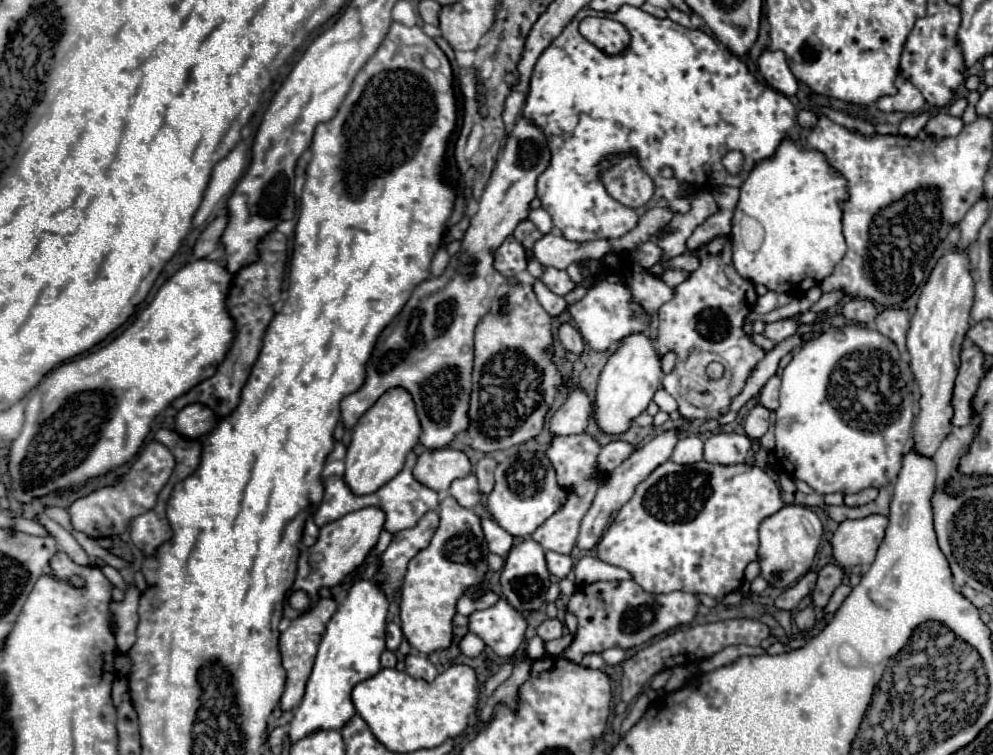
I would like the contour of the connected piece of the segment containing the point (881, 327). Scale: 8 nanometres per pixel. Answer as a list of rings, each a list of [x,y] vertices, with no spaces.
[[[886,308],[876,318],[874,328],[882,334],[886,334],[900,350],[900,354],[906,352],[906,332],[910,324],[910,312],[906,308]]]

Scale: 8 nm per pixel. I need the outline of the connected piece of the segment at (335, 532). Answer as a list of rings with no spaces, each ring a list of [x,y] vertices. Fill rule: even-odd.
[[[374,508],[356,510],[354,514],[346,514],[346,518],[340,518],[338,522],[322,526],[316,544],[300,550],[298,572],[292,590],[306,590],[310,594],[310,600],[316,604],[320,600],[318,596],[320,588],[332,588],[340,584],[348,572],[352,572],[356,566],[364,562],[370,548],[378,542],[380,532],[382,532],[382,514],[378,514],[378,510]]]

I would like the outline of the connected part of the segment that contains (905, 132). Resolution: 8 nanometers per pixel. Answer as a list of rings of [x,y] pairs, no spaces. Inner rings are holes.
[[[926,112],[926,114],[918,114],[918,116],[910,116],[910,118],[906,118],[906,120],[898,126],[898,134],[900,134],[900,136],[916,138],[918,132],[922,130],[922,126],[928,122],[930,116],[932,116],[932,114]]]

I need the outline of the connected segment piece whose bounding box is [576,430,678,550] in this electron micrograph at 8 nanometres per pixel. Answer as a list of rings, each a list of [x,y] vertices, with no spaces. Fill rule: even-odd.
[[[670,430],[670,432],[662,432],[662,434],[654,436],[650,442],[646,442],[640,450],[636,450],[630,458],[626,458],[616,470],[612,470],[612,472],[608,474],[608,480],[604,480],[602,486],[598,488],[596,498],[594,498],[590,510],[586,512],[586,516],[584,516],[584,520],[582,520],[580,534],[578,534],[578,542],[576,542],[576,546],[578,546],[580,550],[590,550],[590,548],[594,548],[594,546],[598,544],[598,540],[600,540],[602,532],[606,530],[610,518],[630,500],[630,494],[634,494],[634,486],[638,486],[638,482],[642,482],[654,468],[658,468],[662,462],[666,462],[666,460],[670,458],[676,442],[678,442],[676,432],[672,432],[672,430]]]

